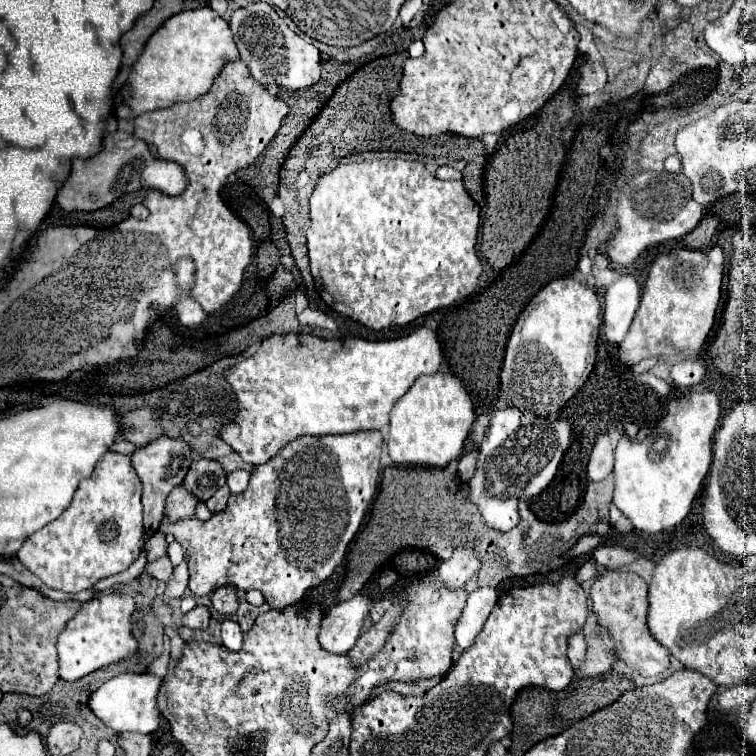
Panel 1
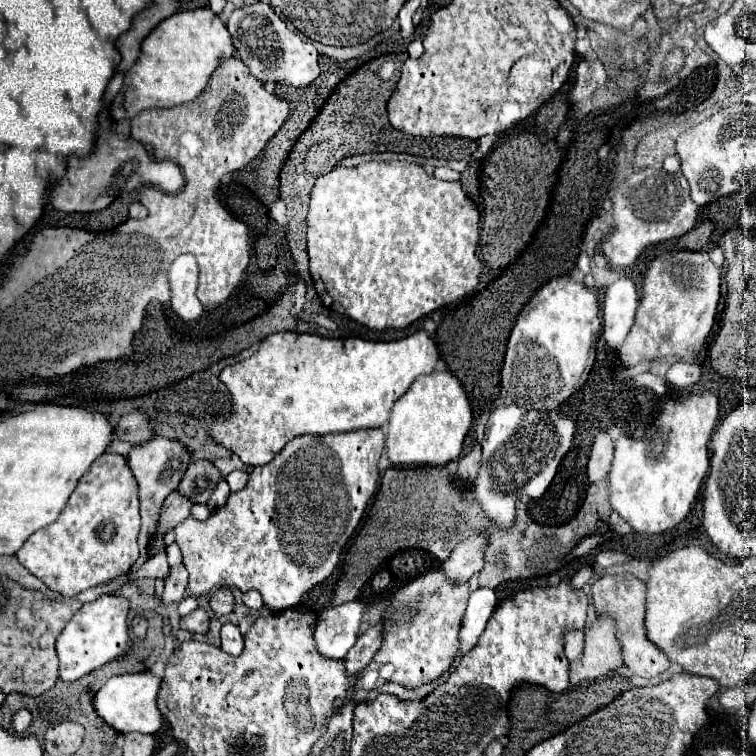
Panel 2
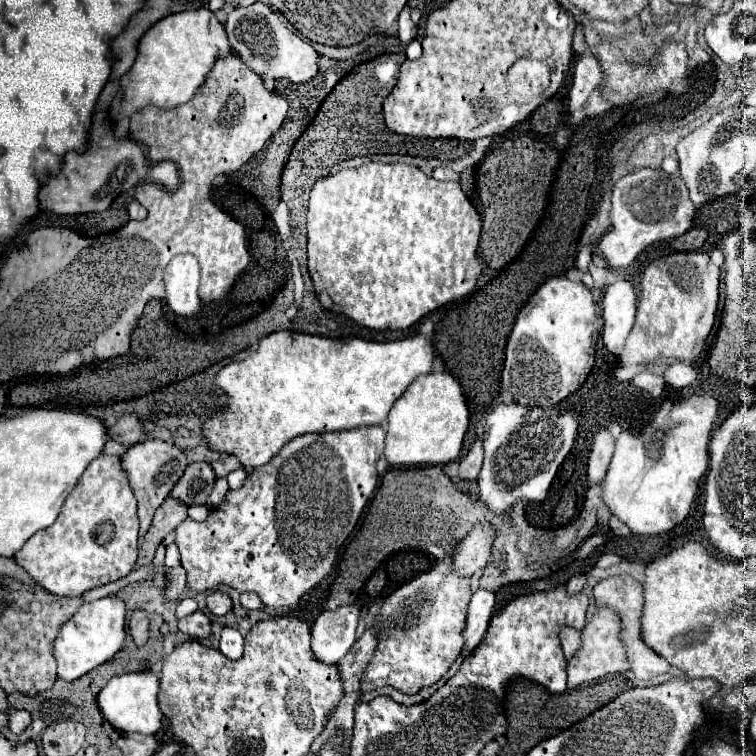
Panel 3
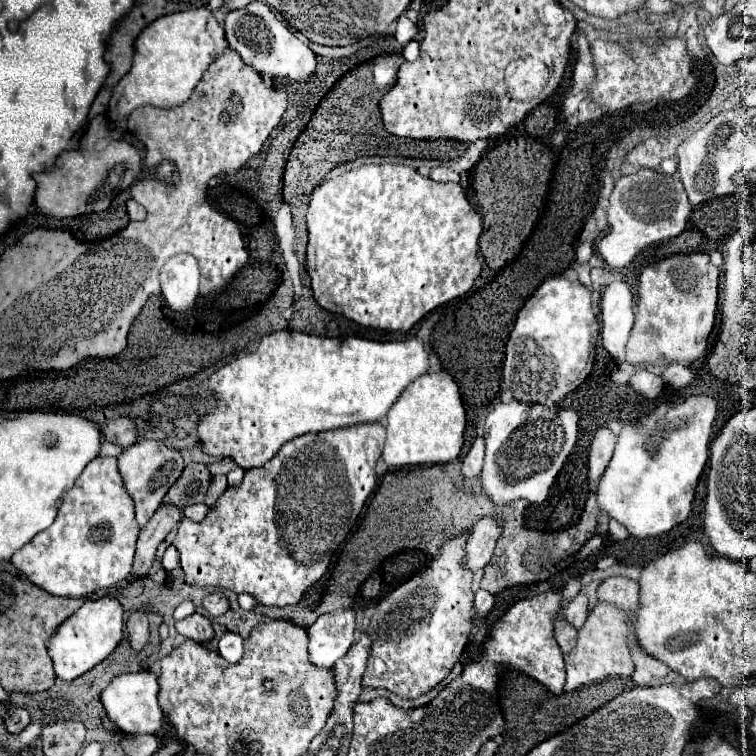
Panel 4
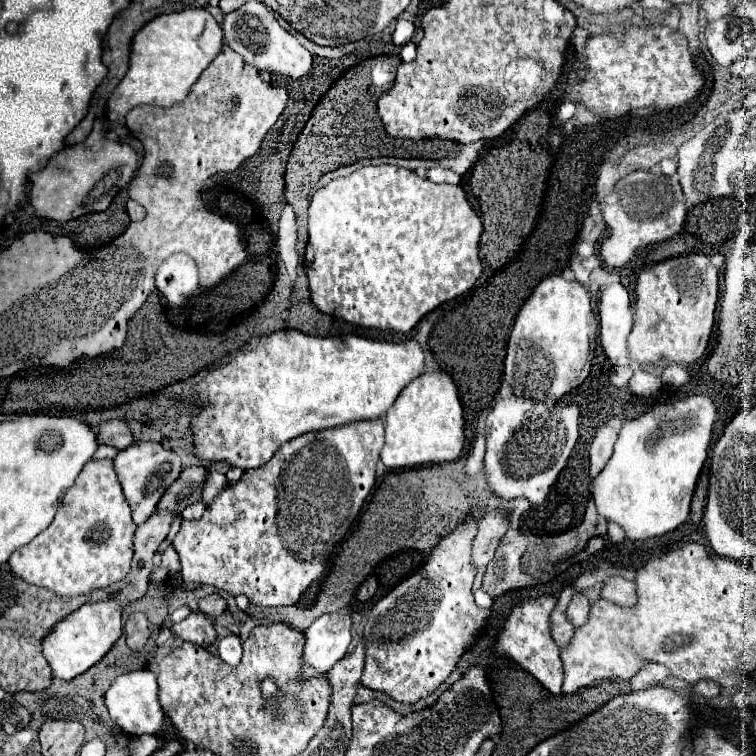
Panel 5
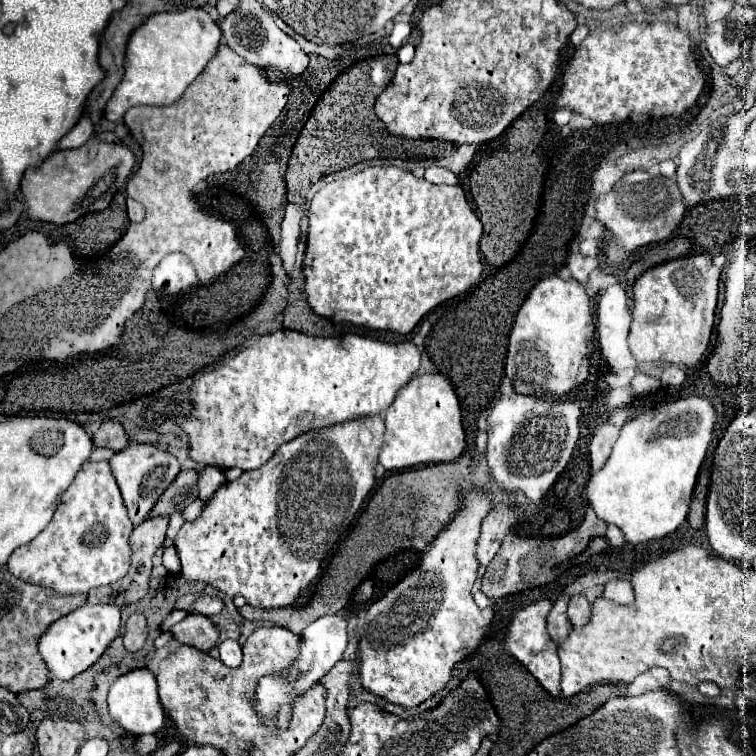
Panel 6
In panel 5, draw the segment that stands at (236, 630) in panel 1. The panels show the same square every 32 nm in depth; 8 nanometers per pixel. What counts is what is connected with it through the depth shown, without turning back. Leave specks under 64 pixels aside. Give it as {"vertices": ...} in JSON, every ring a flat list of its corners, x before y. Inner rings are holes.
{"vertices":[[230,634,230,636,222,638,218,642,218,654,220,654,220,658,226,660,226,664,236,666,242,658,242,640,240,640,240,636]]}

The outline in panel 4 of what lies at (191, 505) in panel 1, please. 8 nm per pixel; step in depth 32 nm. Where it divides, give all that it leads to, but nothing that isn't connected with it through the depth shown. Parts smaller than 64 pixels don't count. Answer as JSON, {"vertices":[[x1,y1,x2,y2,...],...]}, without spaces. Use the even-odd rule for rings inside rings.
{"vertices":[[162,504,152,520,148,522,146,528,140,530,138,534,138,544,136,544,136,560,132,574,148,574,152,564,154,564,154,554,158,544,166,538,166,534,178,526,184,518,184,510,174,506,174,504]]}

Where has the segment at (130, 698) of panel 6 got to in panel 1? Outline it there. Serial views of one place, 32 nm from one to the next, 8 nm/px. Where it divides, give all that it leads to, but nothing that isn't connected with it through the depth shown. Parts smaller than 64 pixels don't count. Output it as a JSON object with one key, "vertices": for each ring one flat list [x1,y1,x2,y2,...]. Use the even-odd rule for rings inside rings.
{"vertices":[[146,672,146,674,120,674,104,682,92,696,90,696,90,710,98,716,108,728,122,732,138,732,138,734,152,734,160,724,160,712,156,708,156,696,160,688,160,678]]}

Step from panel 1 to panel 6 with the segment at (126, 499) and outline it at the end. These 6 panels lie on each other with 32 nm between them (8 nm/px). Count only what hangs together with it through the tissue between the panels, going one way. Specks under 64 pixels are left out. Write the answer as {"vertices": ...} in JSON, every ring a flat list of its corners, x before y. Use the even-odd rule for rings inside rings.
{"vertices":[[86,462,70,488,60,496,52,524,32,544,12,552,8,568,16,578,48,586,62,596,88,594,90,588,110,586,126,576,132,556,132,530,134,524,128,518,128,508,110,470,110,462]]}

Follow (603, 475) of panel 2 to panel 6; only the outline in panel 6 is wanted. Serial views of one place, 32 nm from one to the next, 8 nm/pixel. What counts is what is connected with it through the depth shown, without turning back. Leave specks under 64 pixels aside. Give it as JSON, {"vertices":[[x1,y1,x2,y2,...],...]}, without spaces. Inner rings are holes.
{"vertices":[[602,424,602,426,596,428,596,434,594,434,592,442,590,442,592,472,598,472,606,464,618,434,620,434,620,430,616,426,612,426,612,424]]}

